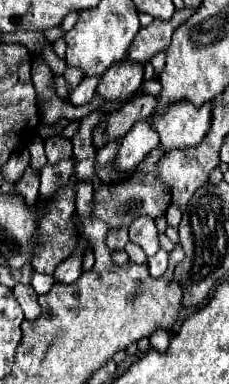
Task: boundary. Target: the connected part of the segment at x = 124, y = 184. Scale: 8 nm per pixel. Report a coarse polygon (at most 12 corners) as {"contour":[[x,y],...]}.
{"contour":[[158,146],[130,178],[100,184],[92,216],[110,230],[162,216],[172,200],[158,178]]}

